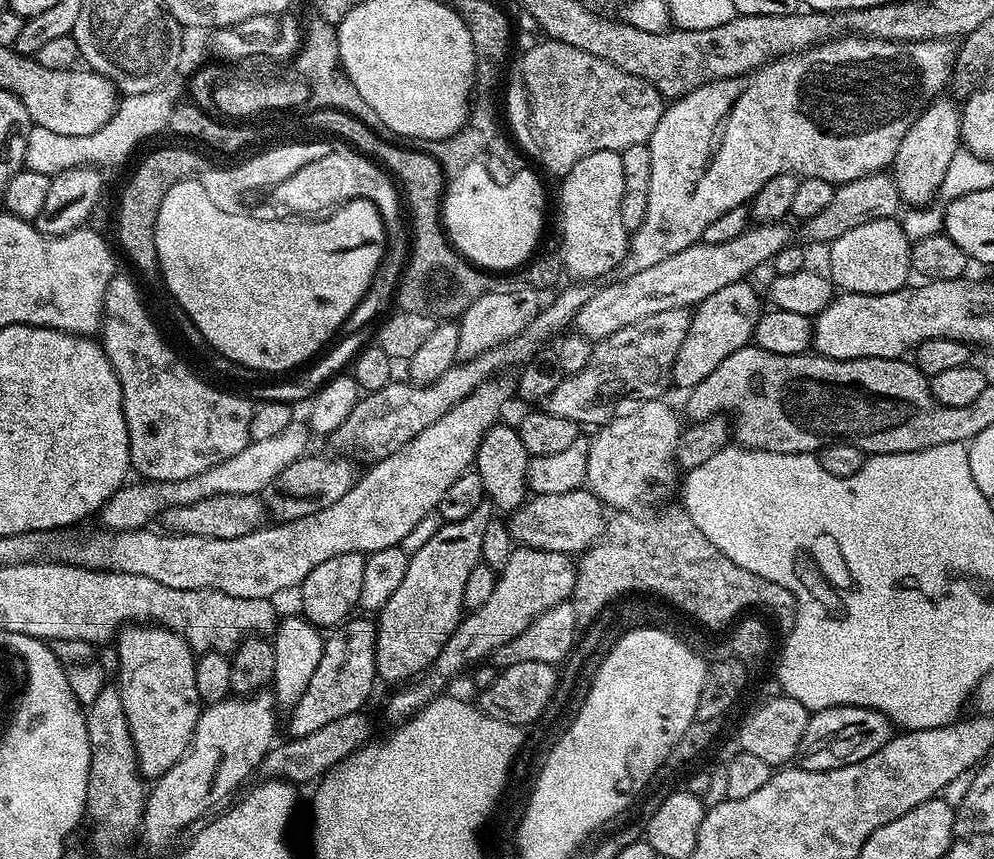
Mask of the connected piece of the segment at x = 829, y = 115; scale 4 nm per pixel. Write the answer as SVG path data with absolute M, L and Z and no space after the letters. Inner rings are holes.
M843 36L804 52L795 52L789 56L779 56L769 64L763 64L758 70L747 72L744 76L735 76L725 80L715 80L709 84L698 86L682 98L671 101L665 107L658 126L654 126L654 134L648 139L650 150L650 198L646 205L646 219L642 226L631 233L628 242L628 253L620 264L619 271L624 276L638 274L638 270L646 270L654 266L654 262L662 262L662 258L670 258L670 254L678 254L678 250L686 250L686 246L701 243L706 226L726 214L726 210L745 207L770 178L778 178L778 174L792 174L798 177L822 178L833 186L846 182L854 182L854 178L869 176L875 172L885 171L898 154L898 146L902 146L902 138L906 138L906 130L914 126L918 117L928 109L929 104L941 95L940 92L949 87L952 79L952 63L956 61L957 49L947 40L923 40L914 42L890 42L889 40L867 40L864 36Z

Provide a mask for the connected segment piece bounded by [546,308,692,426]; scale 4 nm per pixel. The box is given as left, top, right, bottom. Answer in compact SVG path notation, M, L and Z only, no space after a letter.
M687 308L662 310L662 314L650 314L650 318L642 318L618 330L618 334L610 334L610 338L599 341L593 347L590 362L586 362L582 370L565 375L564 380L558 382L558 390L554 390L554 394L550 394L546 402L546 411L550 414L558 414L558 418L572 420L581 426L587 424L603 426L621 415L622 408L619 408L619 404L623 400L643 402L661 399L665 395L663 392L670 388L674 358L678 358L678 350L686 339L686 330L690 330L691 321L692 312Z

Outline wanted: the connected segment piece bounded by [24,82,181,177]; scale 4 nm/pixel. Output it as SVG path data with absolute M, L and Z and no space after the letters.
M176 82L163 84L150 93L125 95L113 116L100 130L81 137L54 134L53 131L34 126L30 130L30 138L26 146L24 167L51 177L57 176L62 170L70 170L74 166L83 164L108 170L111 164L122 163L147 136L156 136L169 127L172 111L181 99L179 96L180 88Z

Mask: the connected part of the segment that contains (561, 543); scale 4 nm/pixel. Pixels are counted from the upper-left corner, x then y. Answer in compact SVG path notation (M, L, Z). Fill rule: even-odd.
M587 487L566 490L566 494L533 495L506 520L517 545L534 550L580 554L600 538L606 523L606 508Z

